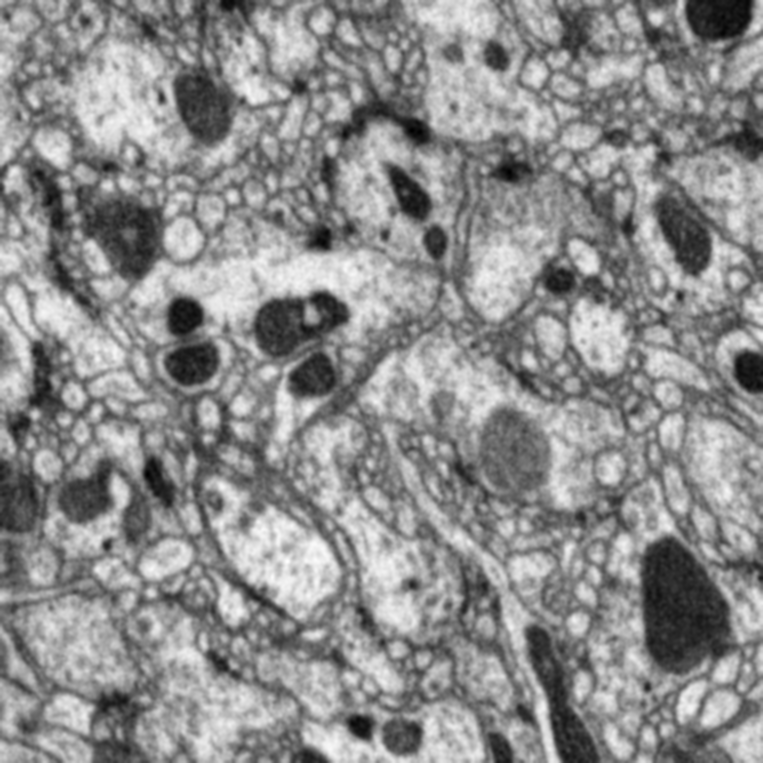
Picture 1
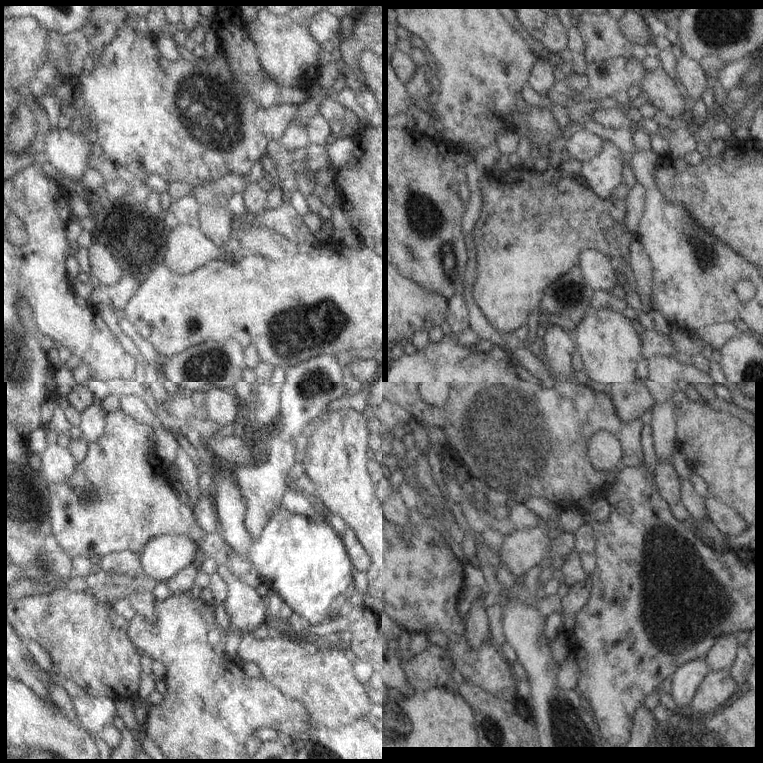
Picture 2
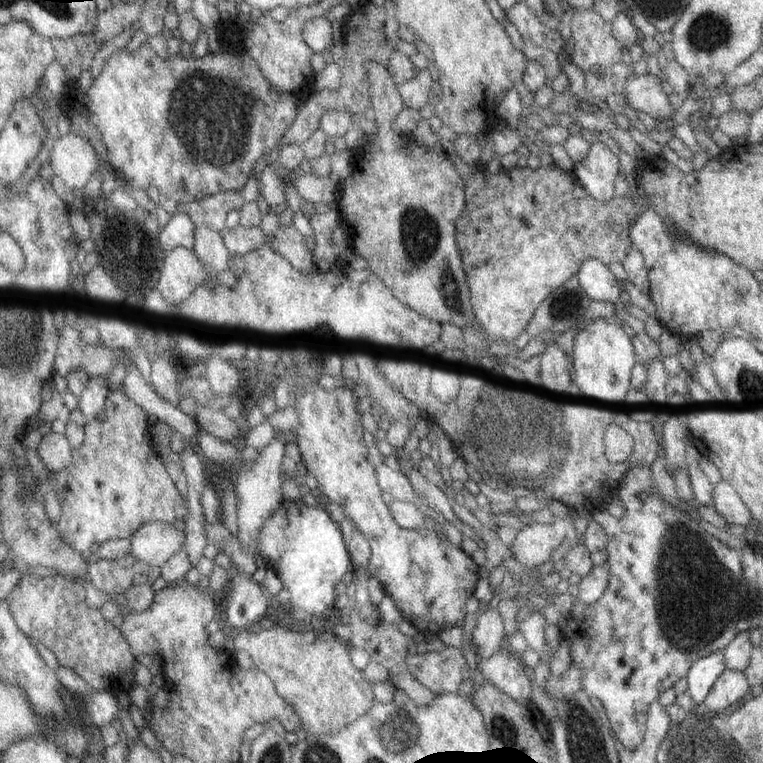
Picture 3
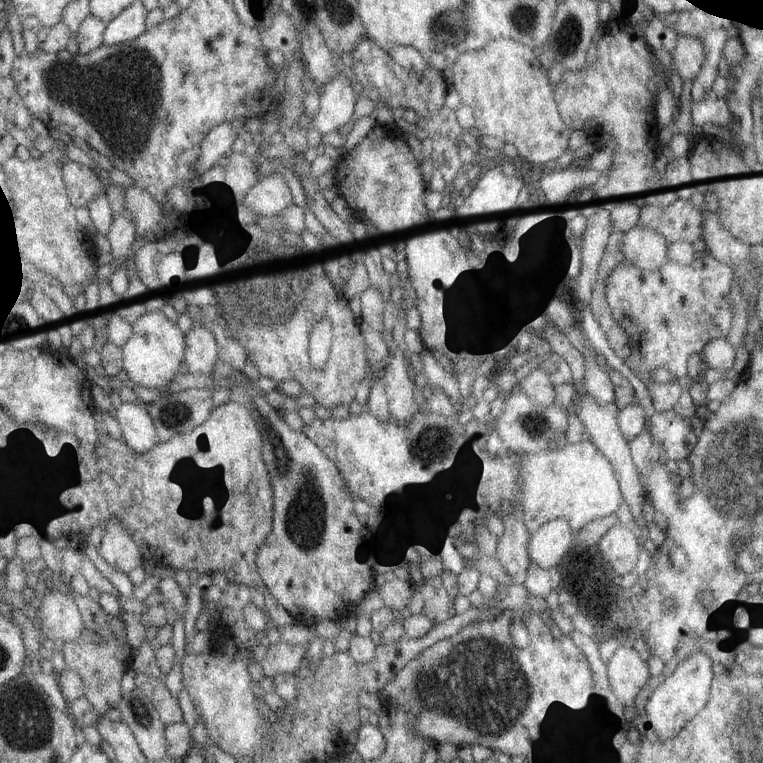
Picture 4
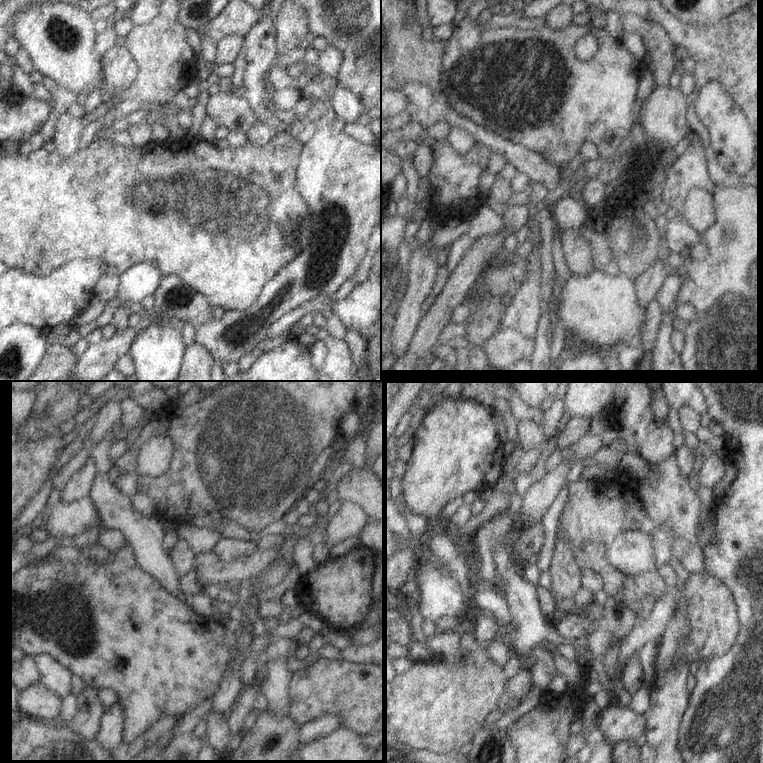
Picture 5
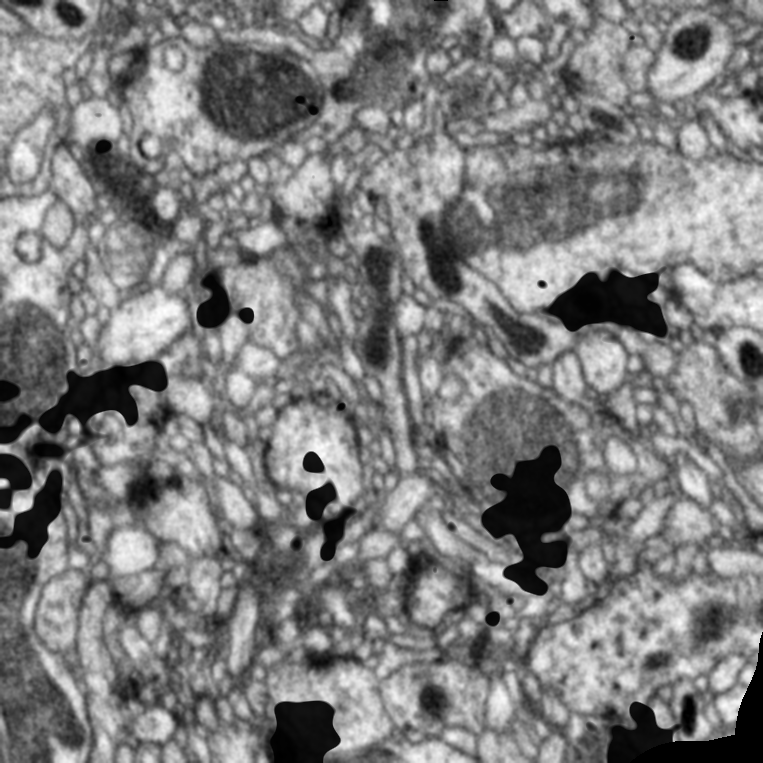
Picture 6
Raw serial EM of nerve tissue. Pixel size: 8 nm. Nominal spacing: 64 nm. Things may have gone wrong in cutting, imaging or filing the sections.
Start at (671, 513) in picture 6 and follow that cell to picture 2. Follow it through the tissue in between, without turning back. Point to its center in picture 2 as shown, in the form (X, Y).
(727, 522)

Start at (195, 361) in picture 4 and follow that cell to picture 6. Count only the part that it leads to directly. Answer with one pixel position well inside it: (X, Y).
(568, 380)

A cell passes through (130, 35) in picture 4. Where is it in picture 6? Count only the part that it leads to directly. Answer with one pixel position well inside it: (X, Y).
(725, 675)

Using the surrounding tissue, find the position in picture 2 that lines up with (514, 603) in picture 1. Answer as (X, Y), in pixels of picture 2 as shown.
(505, 587)

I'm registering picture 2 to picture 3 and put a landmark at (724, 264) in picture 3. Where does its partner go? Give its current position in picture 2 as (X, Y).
(731, 263)

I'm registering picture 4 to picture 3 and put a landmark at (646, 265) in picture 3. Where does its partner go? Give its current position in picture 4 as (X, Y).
(92, 436)

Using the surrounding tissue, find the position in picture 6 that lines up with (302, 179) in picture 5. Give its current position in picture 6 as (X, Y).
(458, 181)

